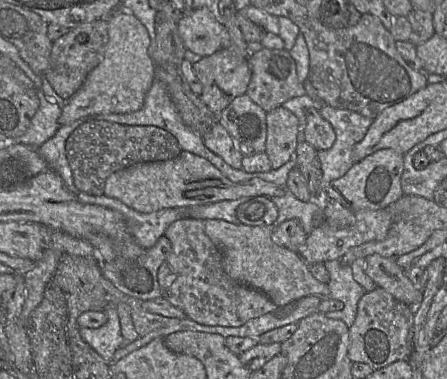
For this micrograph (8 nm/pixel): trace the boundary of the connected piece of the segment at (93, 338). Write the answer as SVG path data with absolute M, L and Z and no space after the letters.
M108 305L104 312L107 322L99 328L80 328L82 339L88 343L107 363L110 363L114 352L123 344L121 324L114 305Z

